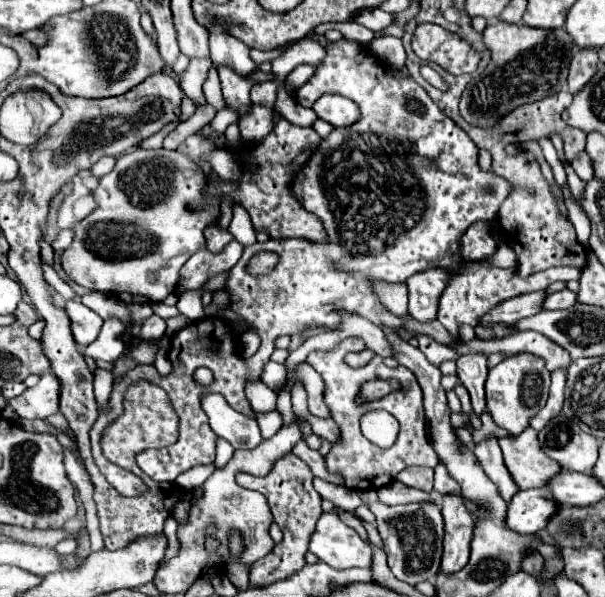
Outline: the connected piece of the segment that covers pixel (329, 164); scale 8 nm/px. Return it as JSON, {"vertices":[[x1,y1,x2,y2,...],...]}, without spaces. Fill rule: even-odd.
{"vertices":[[343,38,327,48,327,56,317,66,311,82,295,90,295,100,309,108,319,98,319,92,347,96,359,104,361,112,355,124,335,128,321,140,291,184,291,196,321,220,327,242,311,244,309,240,283,240,277,242,276,248,276,240,269,239,245,248,241,260,231,270,227,290,233,298,231,310,243,316,253,326,253,332,261,336,261,348,253,358,237,354,237,338,225,320,205,318,171,338,171,376,163,378,151,364,145,364,131,370,121,382,123,386,112,388,109,408,99,414,91,430,91,446,101,473,123,496,141,494,145,484,135,474,110,463,103,456,100,439,105,428,122,414,120,396,132,382,149,380,151,384,161,386,179,414,179,446,175,442,173,446,148,449,136,456,137,465,149,478,155,482,173,482,191,466,215,460,217,436,211,434,207,418,203,418,199,394,205,394,207,390,219,392,231,408,253,418,251,404,245,398,245,382,247,378,259,378,275,348,273,340,277,336,303,332,313,324,335,328,341,322,341,312,363,316,379,328,397,330,403,326,403,320,379,302,371,282,405,284,413,274,427,268,449,270,451,278,439,298,437,320,455,334,459,324,477,326,477,318,503,300,545,290,557,280,569,282,581,276,579,270,563,266,521,278,517,270,499,268,487,262,467,262,459,254,465,230,475,220,495,220,499,206,511,194,511,184,495,172,483,172,479,168,473,140,439,110,413,78,401,82,387,78,379,58,367,48],[485,186,493,186,493,192,489,194],[263,250,279,254,279,262,269,274,253,276,247,272,247,266,251,258],[199,366,213,372,213,382,209,386,195,382,193,372]]}

